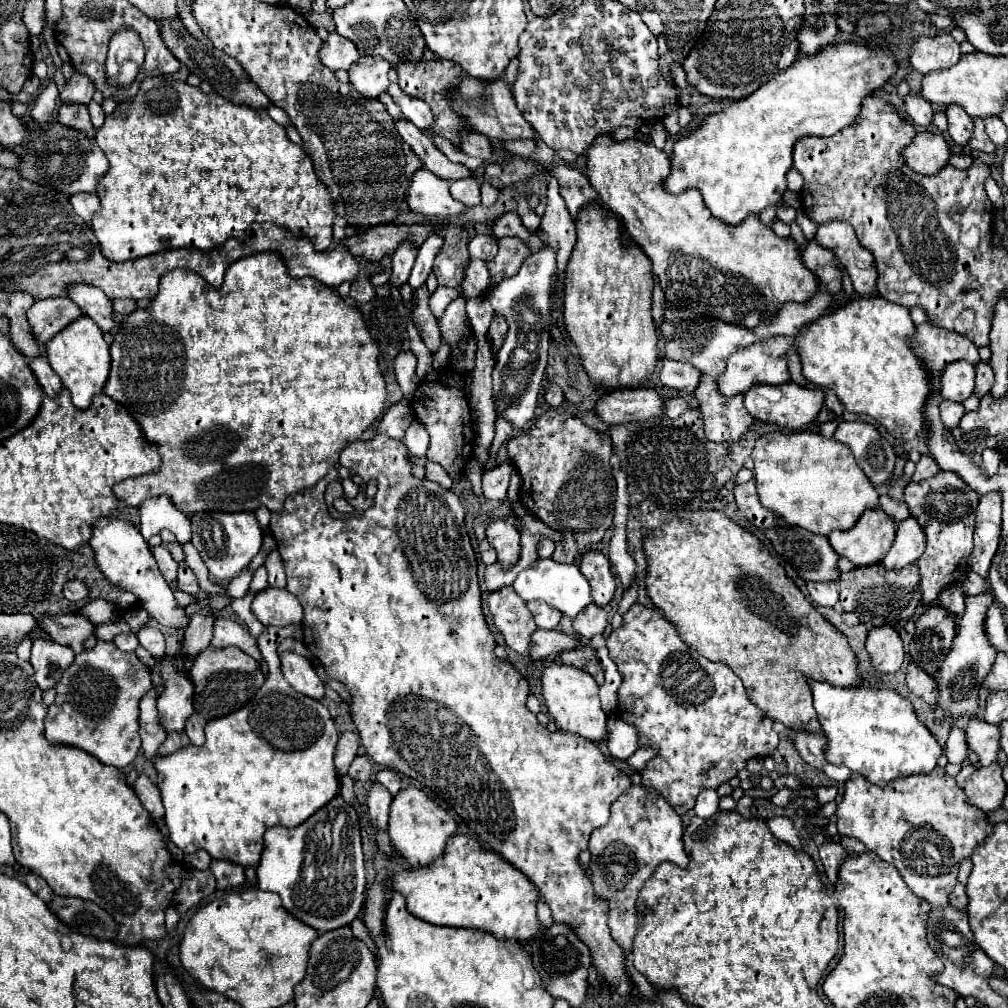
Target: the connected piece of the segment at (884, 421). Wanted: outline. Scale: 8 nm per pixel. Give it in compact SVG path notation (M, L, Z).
M857 297L845 307L819 317L805 325L803 333L795 337L799 357L803 363L803 375L817 385L831 387L847 411L865 413L877 419L895 439L909 441L927 429L925 405L933 395L933 375L925 367L925 361L915 353L909 343L915 335L915 323L911 321L909 309L893 305L883 297Z

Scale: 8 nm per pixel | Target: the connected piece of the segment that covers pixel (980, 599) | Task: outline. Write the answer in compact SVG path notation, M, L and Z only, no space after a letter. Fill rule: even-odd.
M981 593L975 597L965 597L965 607L967 613L959 621L959 631L953 641L951 653L947 655L945 663L939 669L937 675L937 685L939 685L939 703L935 709L935 717L961 717L961 715L971 715L979 707L979 685L985 679L985 675L991 671L993 661L997 657L997 651L987 643L985 631L983 631L983 619L993 601L993 595Z

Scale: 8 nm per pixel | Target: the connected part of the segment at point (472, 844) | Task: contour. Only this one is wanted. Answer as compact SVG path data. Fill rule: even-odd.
M457 833L449 839L445 855L431 867L401 871L393 877L393 889L405 895L407 907L419 919L433 925L489 931L497 939L527 941L539 929L535 885L501 855L485 849L475 837Z

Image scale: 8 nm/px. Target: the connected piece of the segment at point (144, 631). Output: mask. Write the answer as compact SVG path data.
M141 627L137 631L137 639L141 643L141 647L145 647L151 655L155 655L157 659L161 659L165 655L165 635L159 629L153 627Z

